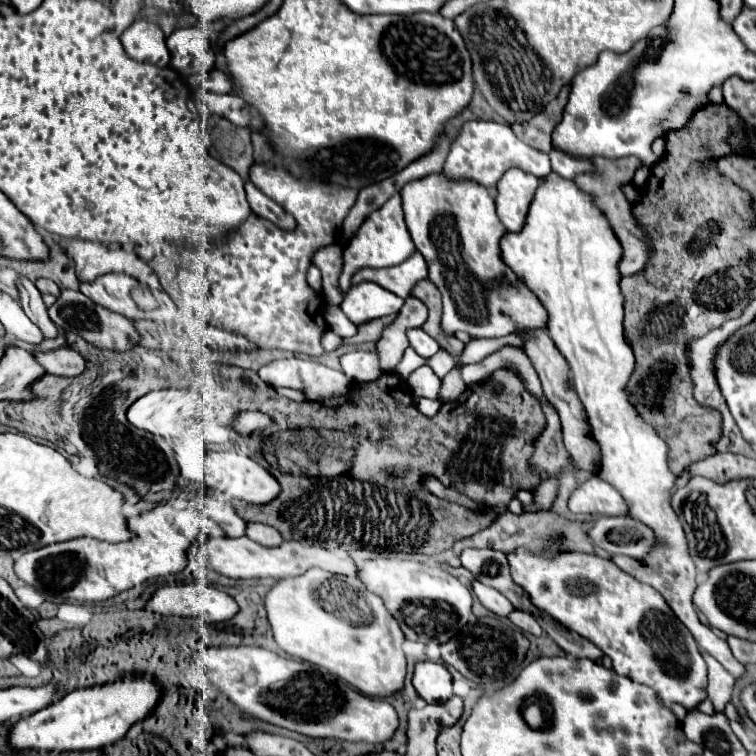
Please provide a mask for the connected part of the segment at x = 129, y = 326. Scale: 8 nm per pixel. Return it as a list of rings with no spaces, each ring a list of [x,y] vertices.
[[[64,290],[64,294],[48,308],[50,318],[68,332],[76,332],[78,336],[82,336],[86,342],[90,344],[98,344],[100,348],[108,348],[108,350],[128,350],[132,346],[138,344],[140,336],[134,328],[134,324],[124,318],[122,314],[114,314],[98,304],[94,304],[90,298],[86,298],[82,292],[78,290]]]

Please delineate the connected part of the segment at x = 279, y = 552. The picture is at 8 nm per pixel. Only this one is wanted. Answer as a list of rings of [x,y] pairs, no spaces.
[[[206,538],[198,540],[194,548],[194,564],[198,562],[208,562],[216,572],[228,576],[228,578],[288,578],[288,576],[300,576],[306,570],[318,566],[322,570],[334,572],[334,574],[344,574],[344,576],[356,576],[356,564],[350,558],[340,558],[336,554],[330,554],[324,548],[318,546],[308,546],[296,540],[282,542],[276,548],[264,548],[260,544],[254,544],[250,538]]]

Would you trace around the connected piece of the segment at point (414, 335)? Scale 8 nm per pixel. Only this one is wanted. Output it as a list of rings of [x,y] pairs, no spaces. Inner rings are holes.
[[[410,328],[406,332],[410,346],[414,348],[414,352],[422,358],[432,358],[438,352],[438,344],[432,336],[428,336],[422,328]]]

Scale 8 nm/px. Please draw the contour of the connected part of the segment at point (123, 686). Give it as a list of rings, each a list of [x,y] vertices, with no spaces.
[[[126,676],[126,680],[118,680],[118,684],[74,690],[30,718],[18,720],[12,728],[10,744],[18,750],[32,748],[44,752],[104,748],[126,736],[132,724],[150,716],[154,706],[158,706],[158,700],[162,700],[162,692],[158,692],[158,684],[146,680],[146,676]]]

